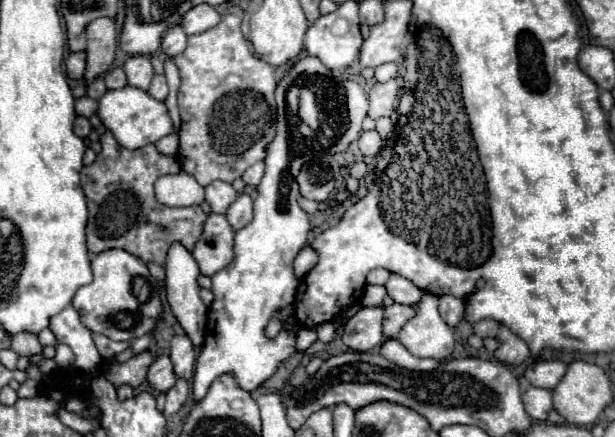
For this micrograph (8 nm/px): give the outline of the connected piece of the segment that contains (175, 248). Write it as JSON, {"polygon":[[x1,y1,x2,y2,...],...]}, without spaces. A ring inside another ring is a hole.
{"polygon":[[174,243,168,251,168,259,166,259,166,297,170,303,170,309,174,313,174,317,178,319,178,323,182,325,182,329,186,331,186,335,190,337,190,341,194,343,194,347,202,347,204,343,204,327,206,327,206,311,208,307,202,303,202,299,198,297,198,283,196,277,200,275,196,261,192,259,192,255,178,243]]}

